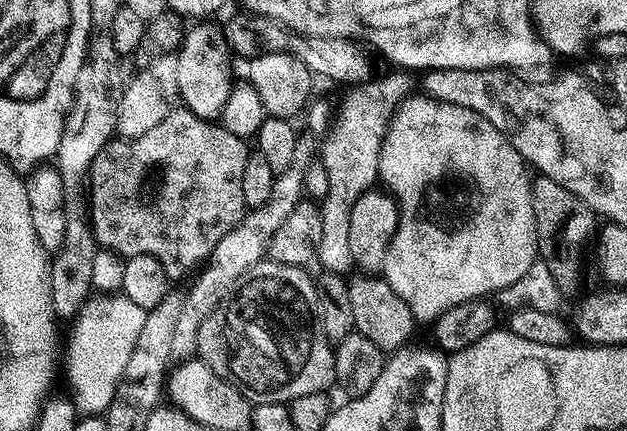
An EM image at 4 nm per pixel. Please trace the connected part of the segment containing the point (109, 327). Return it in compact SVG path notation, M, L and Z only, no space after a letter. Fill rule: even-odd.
M112 294L107 298L89 299L80 313L71 321L72 333L68 336L68 388L71 399L77 409L84 414L107 413L110 402L114 398L114 390L118 390L118 382L122 378L122 370L126 370L126 362L130 362L130 354L134 354L134 345L138 343L138 333L146 323L148 309L130 302L122 294Z

